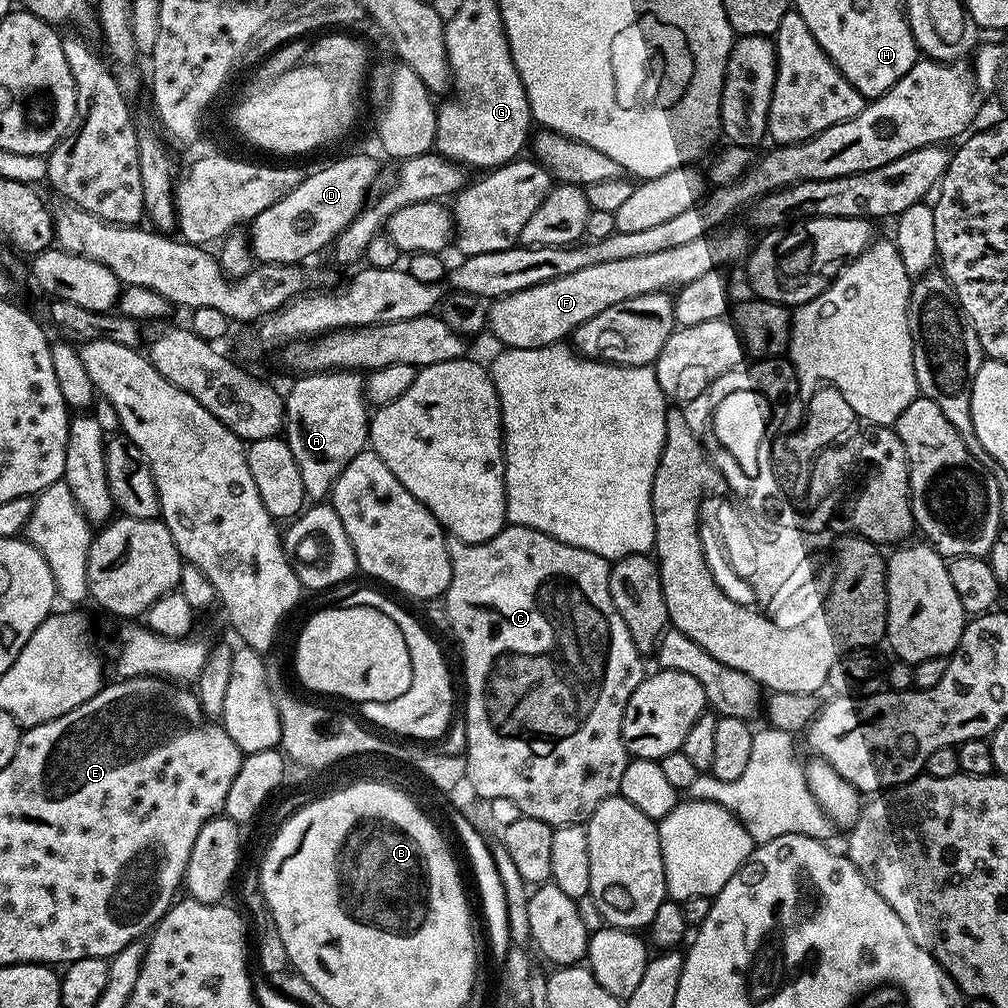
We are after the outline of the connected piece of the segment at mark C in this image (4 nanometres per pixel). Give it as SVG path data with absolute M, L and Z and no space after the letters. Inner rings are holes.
M517 524L505 526L498 535L481 544L467 544L461 540L449 539L448 557L452 563L452 577L442 604L447 609L447 623L456 635L460 652L464 655L464 684L468 687L467 783L472 783L473 790L484 802L491 802L494 798L518 802L518 810L523 815L546 822L553 829L569 824L583 825L602 801L620 791L622 770L626 770L630 759L620 733L622 718L630 694L634 694L646 675L644 664L640 661L643 660L642 653L634 646L630 630L626 622L622 622L622 614L618 614L610 598L609 561L590 550L563 544L545 532L523 528Z

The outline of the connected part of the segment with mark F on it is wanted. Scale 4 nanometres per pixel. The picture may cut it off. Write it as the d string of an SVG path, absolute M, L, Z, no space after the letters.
M708 236L674 246L674 250L646 254L643 258L598 262L598 266L586 266L586 270L577 270L575 274L562 274L562 278L518 290L509 296L499 296L491 301L486 328L501 340L504 348L541 348L559 344L567 341L582 322L590 322L594 314L602 314L602 310L609 306L618 306L618 302L642 294L678 290L683 284L694 282L694 278L710 274L716 267L716 244Z

